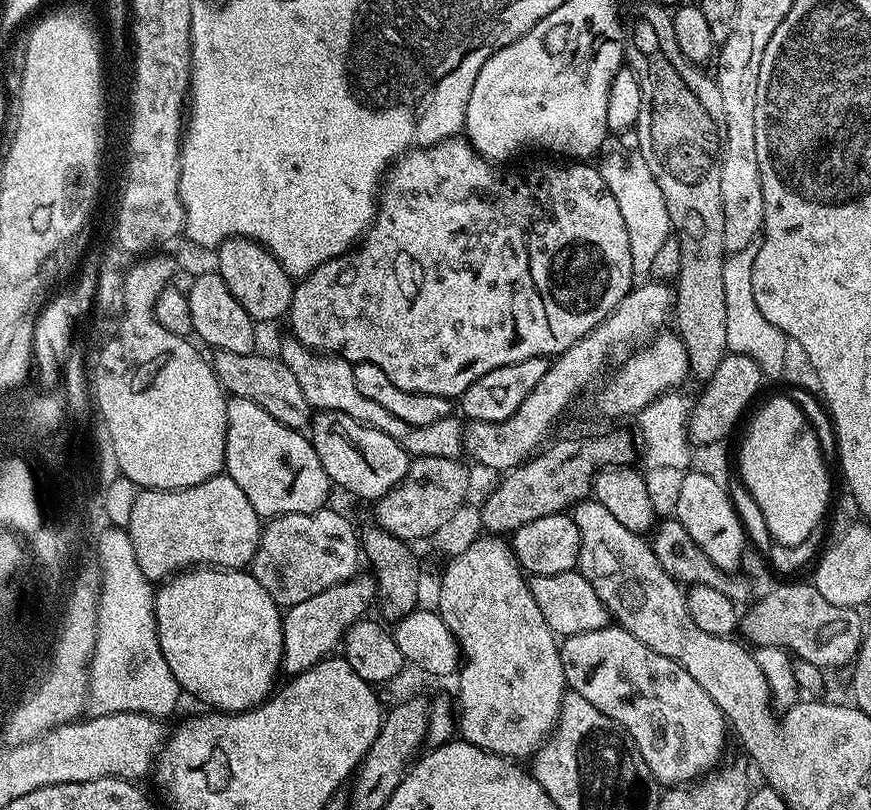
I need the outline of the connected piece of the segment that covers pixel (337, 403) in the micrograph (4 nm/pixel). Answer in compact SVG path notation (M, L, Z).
M295 342L282 345L278 356L286 366L290 366L294 378L298 378L298 386L302 386L306 402L314 410L350 414L350 418L366 426L374 426L374 430L382 430L382 434L390 434L390 438L394 438L394 442L405 448L412 458L417 456L457 458L464 452L465 421L459 415L453 414L438 422L430 422L430 426L407 424L402 422L402 418L394 418L390 410L378 406L378 402L370 402L370 398L362 395L362 390L358 390L354 379L352 364L340 356L314 352L304 344Z

